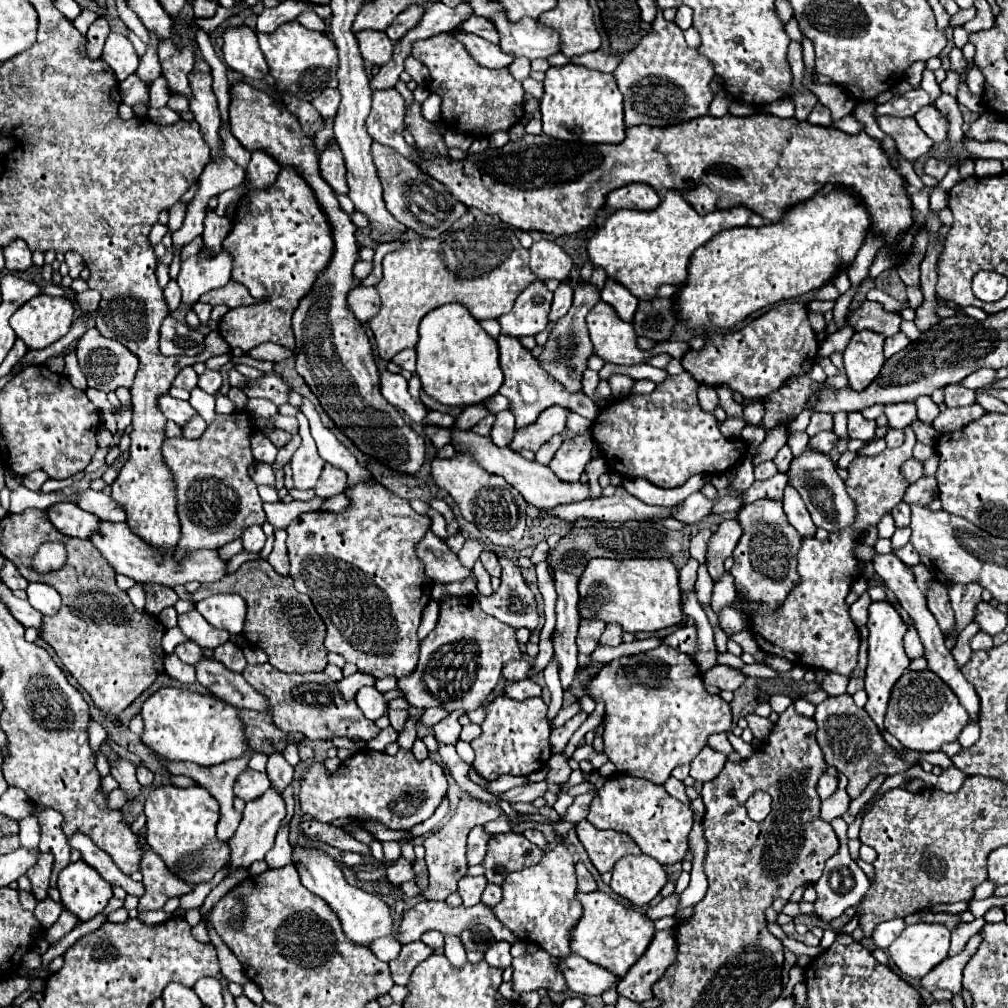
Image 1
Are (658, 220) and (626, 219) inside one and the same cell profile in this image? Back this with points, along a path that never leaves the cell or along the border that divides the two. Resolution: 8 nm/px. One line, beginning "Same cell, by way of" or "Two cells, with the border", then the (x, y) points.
Same cell, by way of (642, 219)

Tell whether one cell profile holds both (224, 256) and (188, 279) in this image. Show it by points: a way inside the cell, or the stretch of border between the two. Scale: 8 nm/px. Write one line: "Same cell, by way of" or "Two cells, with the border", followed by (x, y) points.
Same cell, by way of (198, 280)

